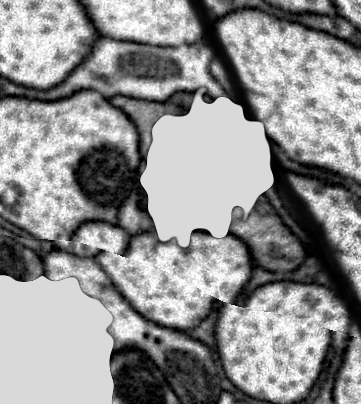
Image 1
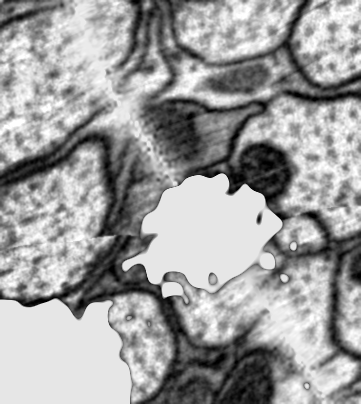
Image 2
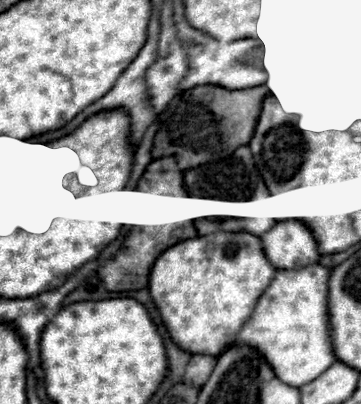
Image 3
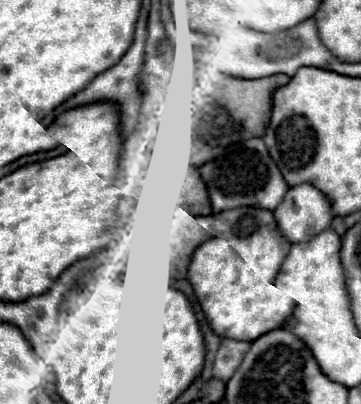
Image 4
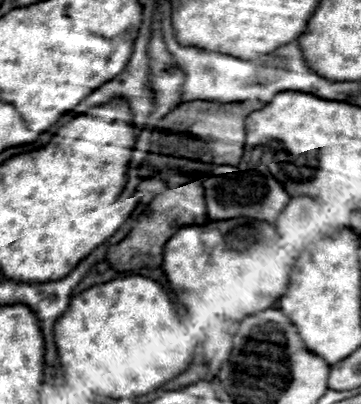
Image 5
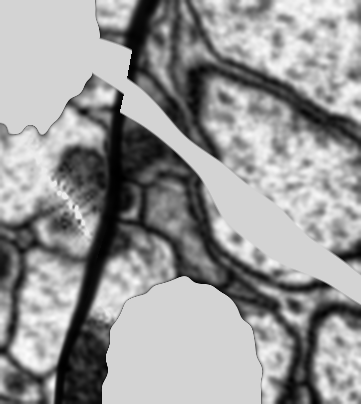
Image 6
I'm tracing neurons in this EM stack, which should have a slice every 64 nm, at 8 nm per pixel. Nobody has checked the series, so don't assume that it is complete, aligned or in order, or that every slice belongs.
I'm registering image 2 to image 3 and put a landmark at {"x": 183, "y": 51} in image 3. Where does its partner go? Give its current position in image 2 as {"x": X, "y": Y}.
{"x": 173, "y": 62}

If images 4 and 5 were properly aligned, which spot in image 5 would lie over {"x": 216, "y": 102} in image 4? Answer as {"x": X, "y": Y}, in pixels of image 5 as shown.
{"x": 192, "y": 133}

